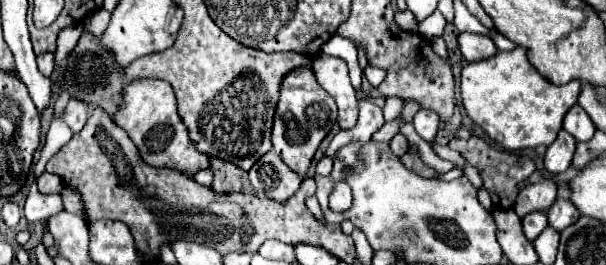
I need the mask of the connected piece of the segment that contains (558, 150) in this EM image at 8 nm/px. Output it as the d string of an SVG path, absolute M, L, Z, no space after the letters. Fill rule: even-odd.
M560 130L558 138L548 146L548 152L544 156L546 170L552 174L564 172L572 162L574 148L576 148L576 140L566 130Z

